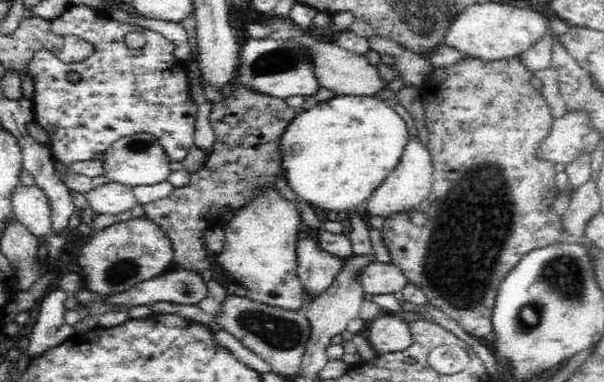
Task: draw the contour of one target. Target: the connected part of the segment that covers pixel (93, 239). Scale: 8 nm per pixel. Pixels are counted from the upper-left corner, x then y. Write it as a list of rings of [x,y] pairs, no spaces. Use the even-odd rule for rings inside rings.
[[[130,217],[90,236],[89,241],[80,248],[77,262],[84,288],[98,292],[98,298],[101,299],[159,276],[174,264],[173,245],[165,231],[149,217]]]

